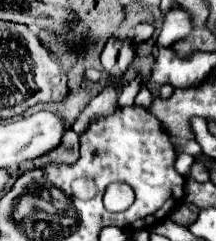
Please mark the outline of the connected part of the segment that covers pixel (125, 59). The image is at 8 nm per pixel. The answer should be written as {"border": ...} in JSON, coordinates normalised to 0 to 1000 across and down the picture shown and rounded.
{"border":[[[602,158],[579,162],[574,187],[560,199],[542,241],[546,299],[574,307],[588,295],[593,274],[611,257],[611,241],[620,224],[625,224],[625,207],[606,162]]]}

